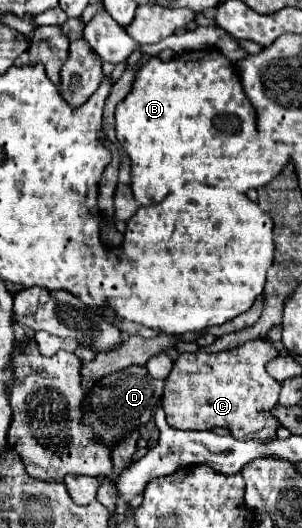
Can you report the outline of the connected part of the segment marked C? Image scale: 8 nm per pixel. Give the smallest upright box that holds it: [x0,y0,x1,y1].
[164,339,280,439]

